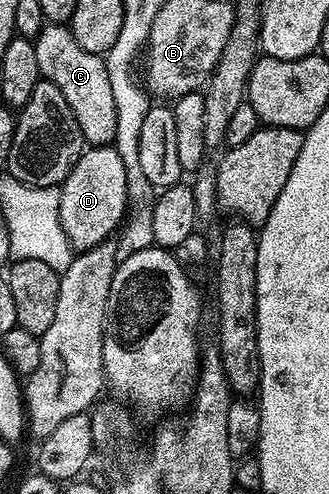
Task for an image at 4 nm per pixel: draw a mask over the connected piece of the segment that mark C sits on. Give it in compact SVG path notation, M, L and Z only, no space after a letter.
M46 24L42 33L33 39L36 50L36 62L40 66L40 77L53 82L64 94L68 106L72 106L72 114L76 114L76 122L82 131L83 141L90 146L110 146L115 143L117 134L118 114L116 112L116 98L112 98L112 82L108 82L108 66L102 56L92 54L76 42L69 27L64 24Z

